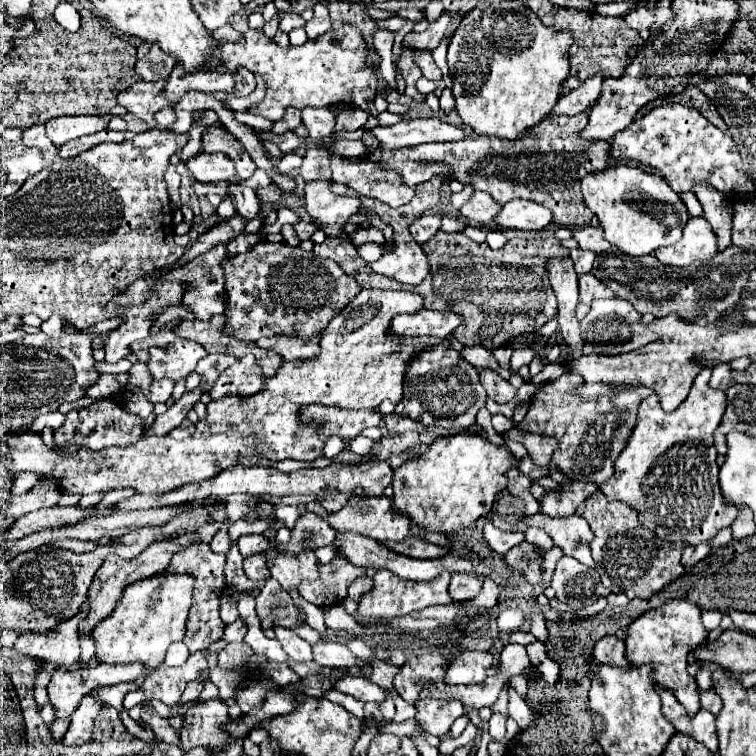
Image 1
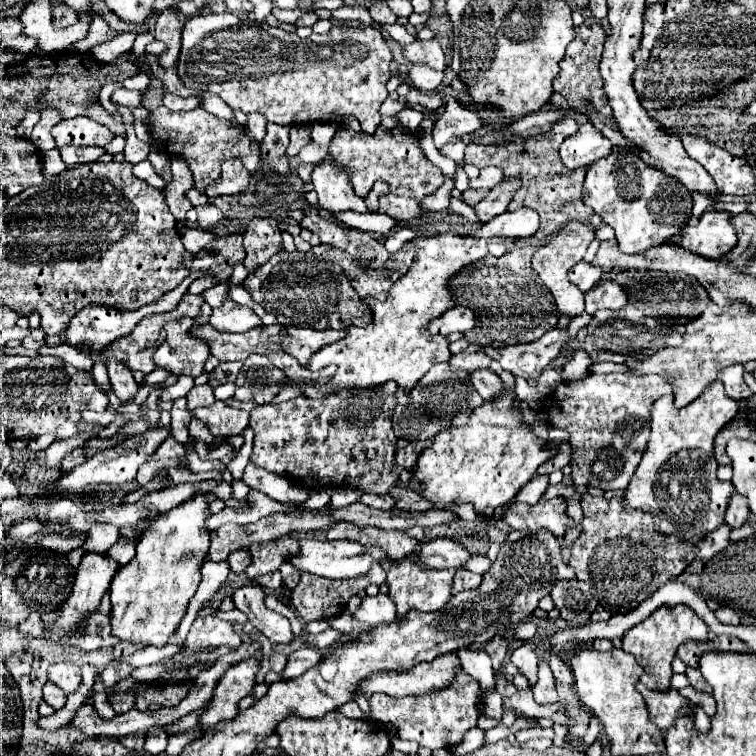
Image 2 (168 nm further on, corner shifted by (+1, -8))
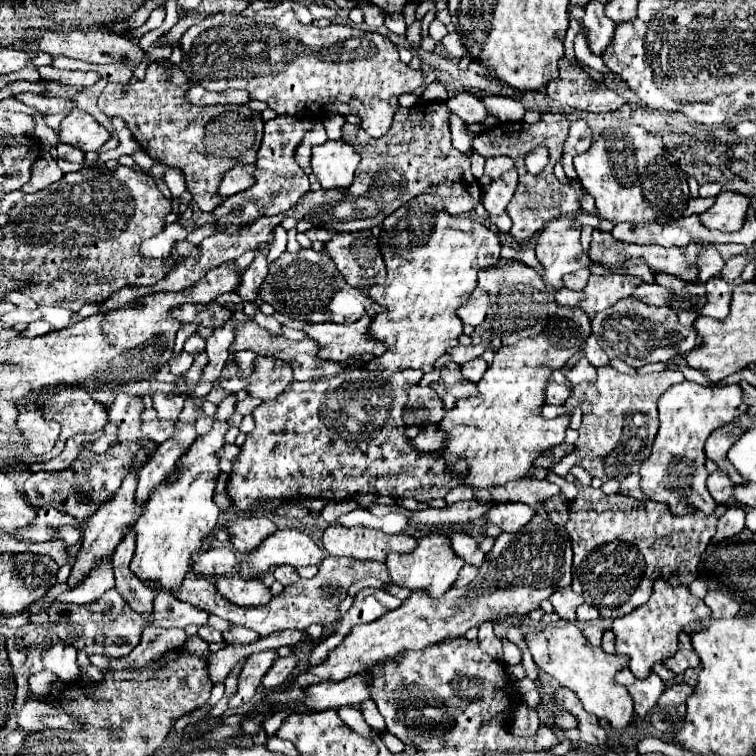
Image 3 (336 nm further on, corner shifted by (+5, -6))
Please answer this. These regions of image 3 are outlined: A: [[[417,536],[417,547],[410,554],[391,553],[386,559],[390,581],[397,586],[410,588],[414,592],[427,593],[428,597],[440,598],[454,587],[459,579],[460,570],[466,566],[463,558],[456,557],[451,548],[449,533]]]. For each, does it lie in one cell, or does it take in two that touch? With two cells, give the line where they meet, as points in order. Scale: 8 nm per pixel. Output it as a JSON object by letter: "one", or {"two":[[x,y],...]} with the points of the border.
{"A":"one"}

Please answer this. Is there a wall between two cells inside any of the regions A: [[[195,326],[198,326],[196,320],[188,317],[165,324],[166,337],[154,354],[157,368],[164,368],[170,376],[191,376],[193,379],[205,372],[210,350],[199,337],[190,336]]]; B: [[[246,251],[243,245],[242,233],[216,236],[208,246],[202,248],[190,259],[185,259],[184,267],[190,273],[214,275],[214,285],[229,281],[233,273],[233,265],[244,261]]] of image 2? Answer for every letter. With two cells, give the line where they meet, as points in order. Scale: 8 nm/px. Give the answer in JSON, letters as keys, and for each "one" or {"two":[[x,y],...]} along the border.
{"A":"one","B":"one"}

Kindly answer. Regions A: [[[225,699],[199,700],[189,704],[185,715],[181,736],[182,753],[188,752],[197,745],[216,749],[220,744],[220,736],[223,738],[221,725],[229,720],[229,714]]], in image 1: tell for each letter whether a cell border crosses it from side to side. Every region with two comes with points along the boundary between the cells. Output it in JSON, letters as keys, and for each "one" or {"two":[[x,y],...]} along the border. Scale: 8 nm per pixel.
{"A":"one"}

